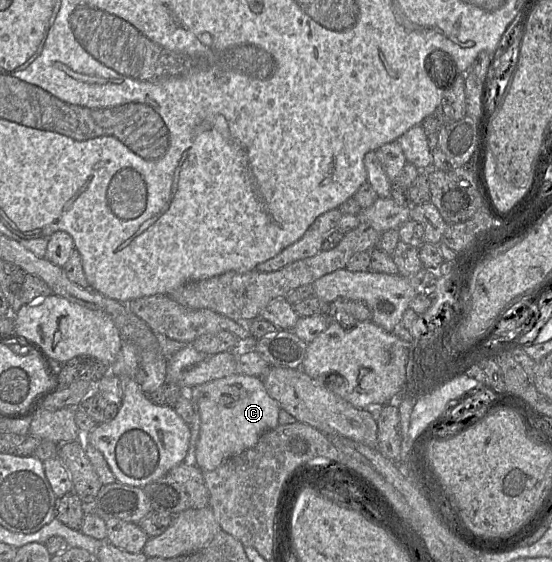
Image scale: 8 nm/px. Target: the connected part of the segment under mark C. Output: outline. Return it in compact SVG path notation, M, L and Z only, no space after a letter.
M233 374L185 390L200 414L201 426L196 447L197 466L212 471L227 459L256 445L266 431L276 428L280 405L267 392L260 377Z

